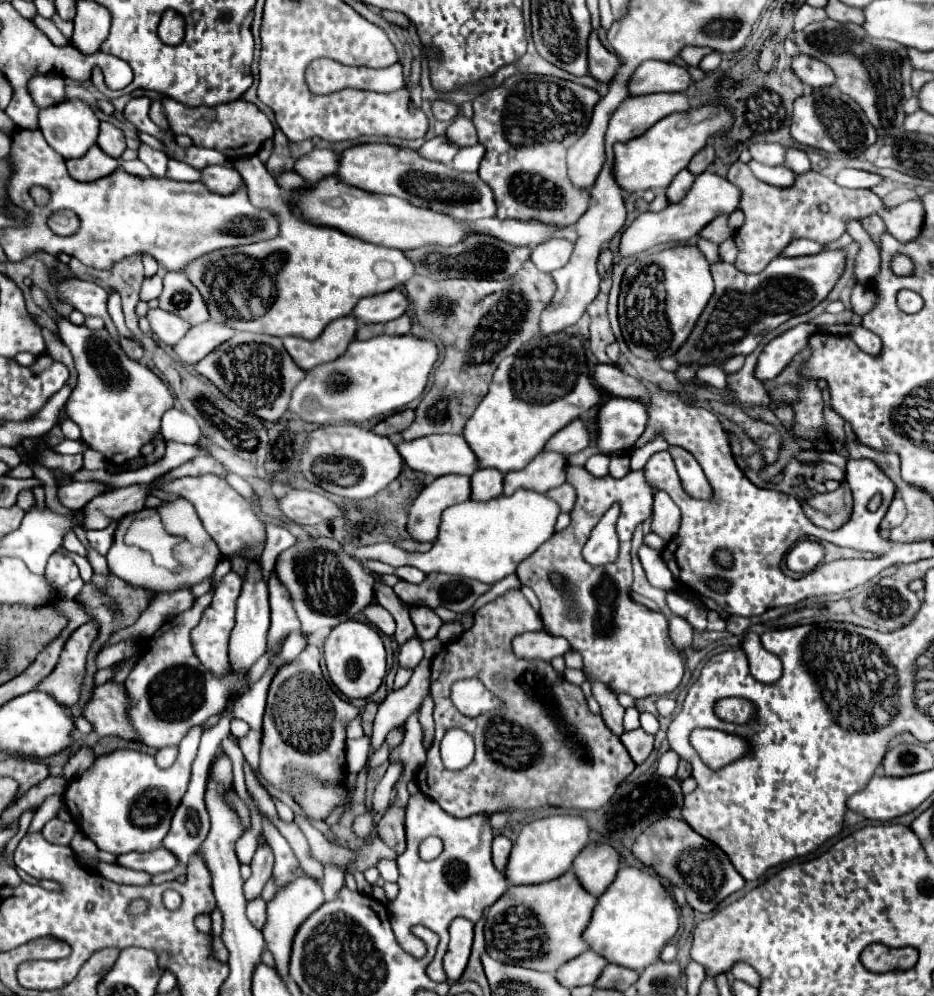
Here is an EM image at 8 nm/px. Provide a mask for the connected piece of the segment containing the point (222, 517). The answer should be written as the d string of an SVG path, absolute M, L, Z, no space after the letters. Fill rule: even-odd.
M205 474L197 478L181 478L181 480L173 480L171 484L163 482L161 490L181 494L183 498L191 500L191 504L195 504L195 510L199 512L199 518L207 534L215 540L215 544L219 544L219 550L225 556L237 554L241 548L265 540L265 526L253 514L251 506L223 478L217 478L213 474Z

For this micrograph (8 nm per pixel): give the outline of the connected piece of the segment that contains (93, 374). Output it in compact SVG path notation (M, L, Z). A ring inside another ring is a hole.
M43 300L41 308L59 322L59 336L69 338L67 348L71 350L79 372L77 388L65 404L67 416L81 428L81 440L89 444L89 448L101 452L109 464L125 466L127 460L141 456L141 448L159 434L161 416L173 408L169 386L145 364L131 360L121 350L119 342L111 338L107 328L91 330L61 320L47 300Z

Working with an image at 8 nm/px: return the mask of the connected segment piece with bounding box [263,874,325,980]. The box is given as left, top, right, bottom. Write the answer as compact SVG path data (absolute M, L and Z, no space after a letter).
M303 874L289 886L277 890L275 898L267 904L267 924L263 928L263 936L265 936L267 950L275 958L275 970L279 972L279 976L283 976L283 980L287 980L287 976L289 976L287 968L289 968L289 958L291 958L291 940L295 938L299 924L303 924L303 920L307 920L307 916L311 916L311 912L315 912L315 908L319 908L323 902L325 900L323 900L323 892L321 892L321 884Z

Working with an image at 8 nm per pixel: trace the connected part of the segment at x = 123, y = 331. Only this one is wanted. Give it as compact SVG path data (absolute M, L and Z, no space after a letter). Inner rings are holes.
M113 290L108 297L107 309L119 335L132 338L132 333L128 331L125 324L124 313L121 306L121 298L115 290Z

